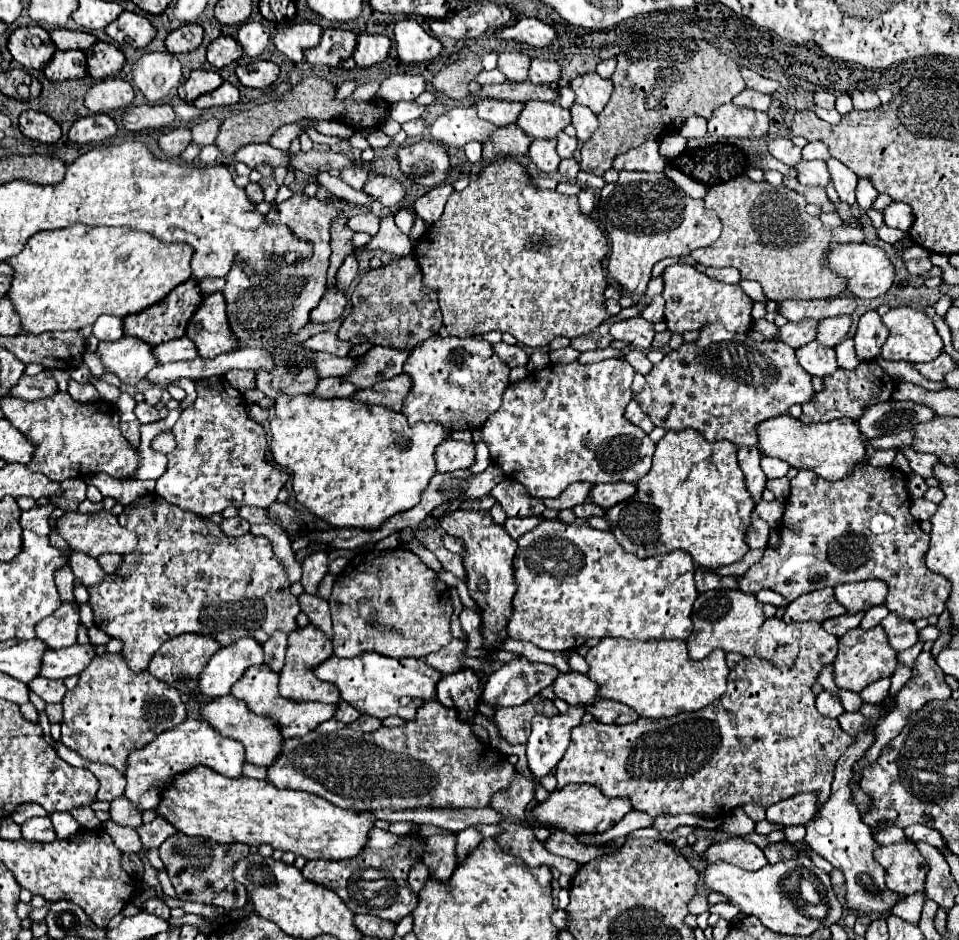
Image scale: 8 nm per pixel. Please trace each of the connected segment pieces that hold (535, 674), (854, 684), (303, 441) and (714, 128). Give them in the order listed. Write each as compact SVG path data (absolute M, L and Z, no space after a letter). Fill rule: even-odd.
M520 656L490 674L482 690L482 698L494 708L520 706L536 696L542 688L550 686L558 678L558 674L560 672L554 666L536 664Z
M876 626L872 630L850 630L840 638L840 650L834 660L834 674L836 674L836 686L850 692L860 692L868 684L892 676L896 670L898 660L896 652L890 648L886 632L882 626Z
M298 394L294 398L278 398L274 402L274 416L270 420L270 432L272 432L272 442L270 442L272 456L274 456L276 464L292 470L292 474L294 474L292 484L294 484L294 492L296 492L298 502L304 504L318 518L328 520L330 524L334 524L338 528L352 528L352 526L356 526L356 528L362 528L362 530L374 530L384 520L388 520L392 514L398 514L398 512L404 512L404 510L410 510L412 506L416 506L416 502L420 500L422 490L428 486L430 478L436 474L436 464L434 464L436 446L440 446L446 440L444 426L440 426L436 422L408 424L408 420L406 420L404 414L394 412L390 408L384 408L384 406L362 404L362 402L356 402L352 398L330 398L330 400L324 400L324 398L318 398L314 394Z
M734 102L722 104L714 110L708 120L710 136L746 136L746 138L762 138L768 132L768 114L752 108L736 106Z

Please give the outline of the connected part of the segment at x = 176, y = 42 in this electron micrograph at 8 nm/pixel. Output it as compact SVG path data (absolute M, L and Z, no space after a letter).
M184 24L180 26L178 30L172 30L164 44L166 44L166 50L172 52L172 54L184 54L184 52L192 52L200 46L202 42L202 26L198 24Z

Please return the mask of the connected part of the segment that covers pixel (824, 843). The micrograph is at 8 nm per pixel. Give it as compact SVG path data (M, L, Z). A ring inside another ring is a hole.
M886 696L880 704L880 714L866 718L864 722L864 730L858 732L854 736L854 744L844 752L844 756L840 758L840 762L836 764L836 772L834 772L834 782L832 782L832 794L826 802L826 806L822 806L820 810L820 818L814 818L812 822L806 824L806 844L820 854L822 858L826 858L834 868L840 868L844 878L846 878L846 900L848 906L852 910L860 910L860 912L888 912L892 910L892 906L902 898L900 894L892 894L892 890L886 888L884 884L884 868L874 860L874 848L878 846L872 838L872 830L868 830L868 826L864 826L858 806L854 804L852 798L852 778L854 778L854 764L860 762L860 758L864 758L864 754L870 750L872 742L874 742L874 728L876 722L886 716L888 712L892 712L894 706L894 696Z

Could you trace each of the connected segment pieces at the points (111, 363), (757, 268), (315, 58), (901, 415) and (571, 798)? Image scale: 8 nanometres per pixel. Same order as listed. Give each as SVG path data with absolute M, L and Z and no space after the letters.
M124 336L116 342L100 342L96 352L108 372L114 372L124 384L136 386L144 374L158 364L152 350L154 348L140 338Z
M738 176L732 178L724 184L709 187L708 194L704 198L706 206L718 214L718 218L724 224L722 236L712 242L706 248L698 248L692 252L692 258L704 266L732 266L740 270L742 280L756 280L764 288L764 294L774 300L824 300L824 298L834 298L846 290L846 280L838 276L832 268L828 268L828 252L830 244L834 242L860 242L864 240L864 232L858 228L850 226L836 226L836 228L826 228L820 218L808 216L804 210L804 194L794 192L786 186L774 188L766 180L754 182L748 176Z
M330 28L322 32L318 46L304 50L304 58L310 64L338 66L342 60L350 58L356 48L356 34L342 28Z
M888 400L876 406L870 406L864 412L864 418L860 418L858 426L860 426L860 432L868 440L872 440L876 436L884 436L900 430L912 430L916 424L928 422L934 416L936 416L934 410L920 402Z
M568 784L562 790L556 790L550 794L550 798L542 804L536 804L532 810L532 818L538 822L556 824L564 832L606 832L612 826L616 826L628 812L632 810L632 804L628 798L606 798L600 794L600 790L594 790L594 786L576 786Z

